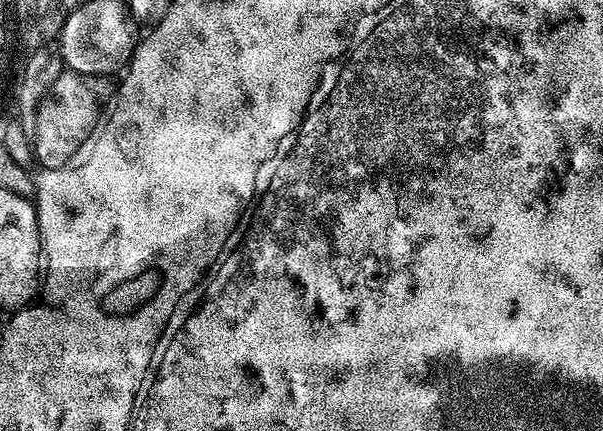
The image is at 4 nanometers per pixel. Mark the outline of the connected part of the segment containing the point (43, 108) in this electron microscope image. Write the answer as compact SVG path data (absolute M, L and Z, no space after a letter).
M65 69L50 85L47 95L37 108L37 136L32 141L34 159L37 164L41 163L41 168L59 169L69 166L77 158L76 150L84 142L85 146L97 130L102 119L100 95L92 83L95 82L89 76Z

